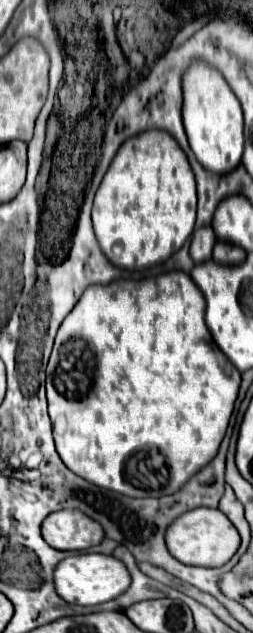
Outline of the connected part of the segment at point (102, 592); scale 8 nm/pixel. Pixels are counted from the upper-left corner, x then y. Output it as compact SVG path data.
M82 553L82 555L70 555L54 569L54 587L58 597L68 601L70 605L100 605L110 599L116 599L124 593L124 589L130 587L130 573L126 565L112 555L100 555L100 553Z

